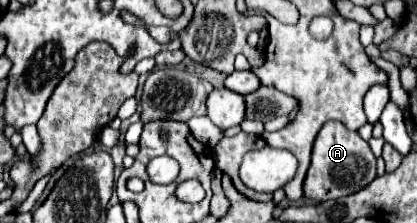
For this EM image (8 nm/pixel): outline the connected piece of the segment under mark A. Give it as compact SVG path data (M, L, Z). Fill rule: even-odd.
M326 122L312 148L312 164L304 180L304 196L314 202L334 200L354 194L376 178L376 156L358 132L346 130L342 122Z

